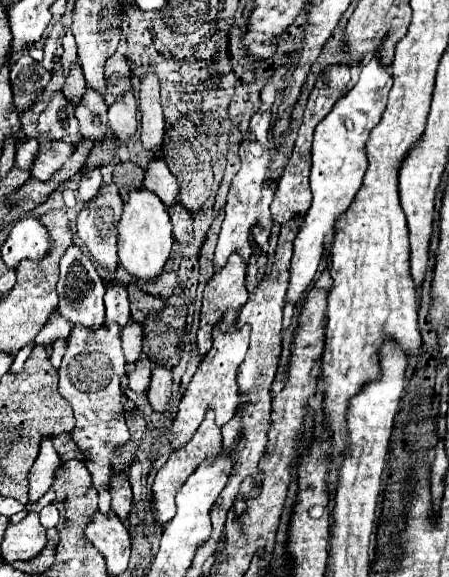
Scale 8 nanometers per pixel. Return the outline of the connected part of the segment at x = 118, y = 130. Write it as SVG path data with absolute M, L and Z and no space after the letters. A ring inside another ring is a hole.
M125 93L109 107L109 129L119 141L129 141L137 131L137 101L133 93Z

